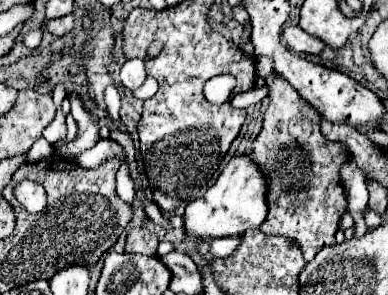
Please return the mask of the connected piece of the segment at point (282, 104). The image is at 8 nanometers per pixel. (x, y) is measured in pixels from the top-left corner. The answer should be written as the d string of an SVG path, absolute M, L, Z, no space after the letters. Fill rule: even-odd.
M270 57L256 59L256 73L266 79L270 99L262 131L254 139L254 149L250 153L250 159L264 173L268 185L268 217L260 231L294 239L300 245L304 259L312 261L320 249L336 243L334 235L348 207L340 169L350 159L350 149L340 141L328 141L320 133L320 113L274 71Z

